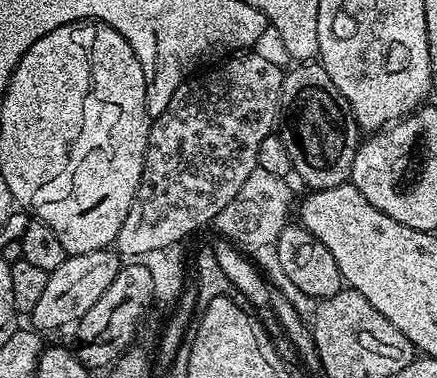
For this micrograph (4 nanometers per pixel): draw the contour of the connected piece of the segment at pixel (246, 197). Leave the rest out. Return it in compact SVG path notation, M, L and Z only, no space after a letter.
M255 167L252 174L245 178L245 183L237 192L237 197L233 198L224 210L215 216L214 228L216 227L219 230L217 232L223 238L243 248L247 246L247 248L254 249L261 245L274 245L281 229L286 227L289 218L287 216L293 202L293 192L287 183L289 182L284 177L266 173L265 170Z

